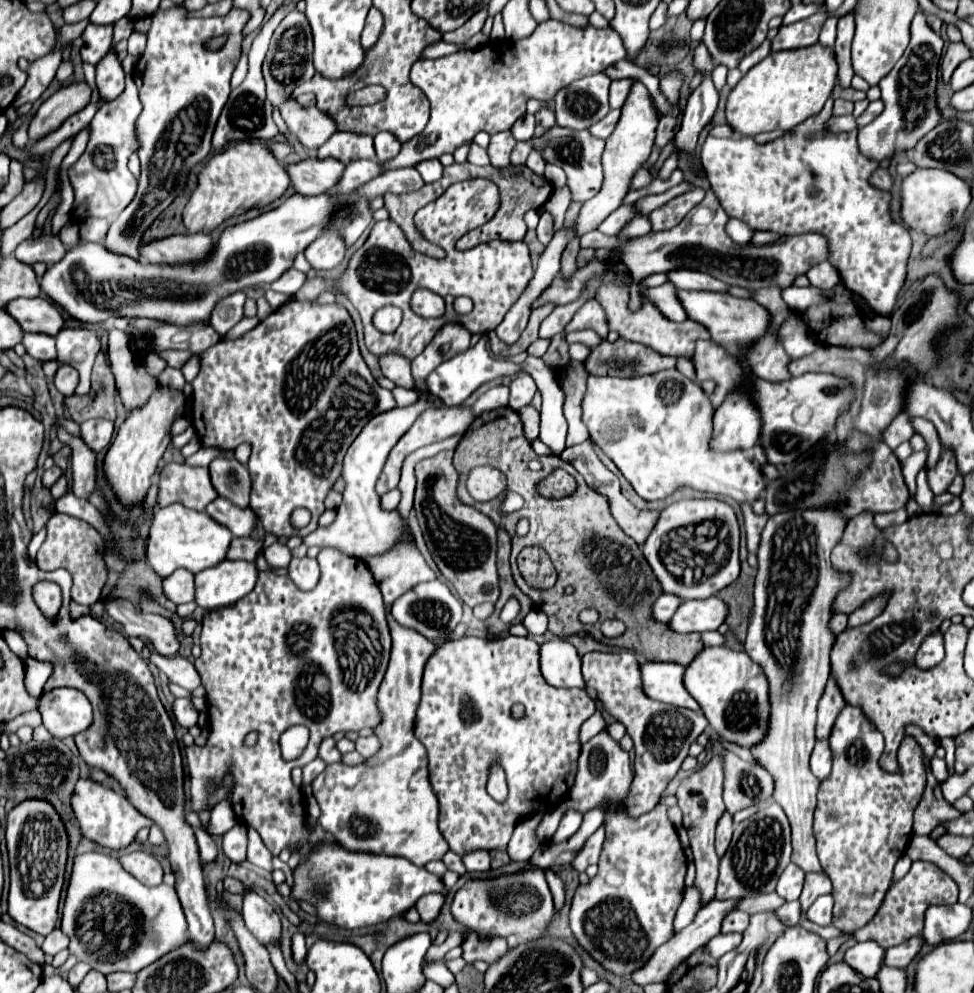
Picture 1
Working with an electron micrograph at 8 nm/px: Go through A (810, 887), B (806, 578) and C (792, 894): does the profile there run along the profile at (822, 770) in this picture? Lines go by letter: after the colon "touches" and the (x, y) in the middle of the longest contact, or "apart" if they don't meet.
A: apart
B: touches (809, 763)
C: apart

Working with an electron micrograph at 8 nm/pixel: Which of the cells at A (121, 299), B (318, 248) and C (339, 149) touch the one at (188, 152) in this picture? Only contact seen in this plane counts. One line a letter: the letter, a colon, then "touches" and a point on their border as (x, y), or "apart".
A: touches (120, 252)
B: apart
C: apart

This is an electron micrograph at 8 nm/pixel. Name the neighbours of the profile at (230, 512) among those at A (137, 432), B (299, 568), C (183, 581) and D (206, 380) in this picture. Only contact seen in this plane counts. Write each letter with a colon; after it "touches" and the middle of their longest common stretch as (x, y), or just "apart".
A: apart
B: apart
C: apart
D: touches (255, 515)

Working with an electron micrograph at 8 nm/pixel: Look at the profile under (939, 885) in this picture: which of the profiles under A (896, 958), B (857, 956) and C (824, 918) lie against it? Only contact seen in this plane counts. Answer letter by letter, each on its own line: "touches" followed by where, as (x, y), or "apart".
A: touches (901, 941)
B: touches (872, 941)
C: apart

